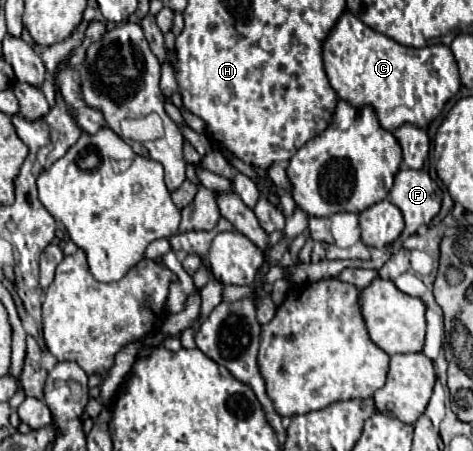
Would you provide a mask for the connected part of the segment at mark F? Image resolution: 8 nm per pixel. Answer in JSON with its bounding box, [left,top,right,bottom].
[389,169,441,233]

